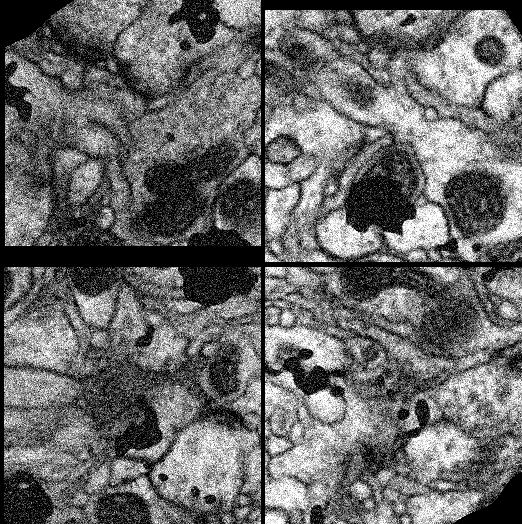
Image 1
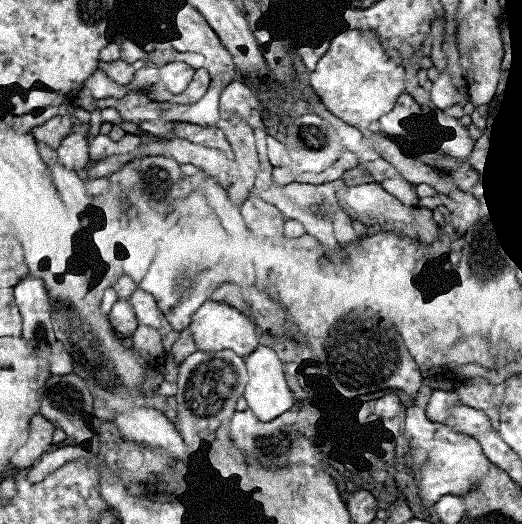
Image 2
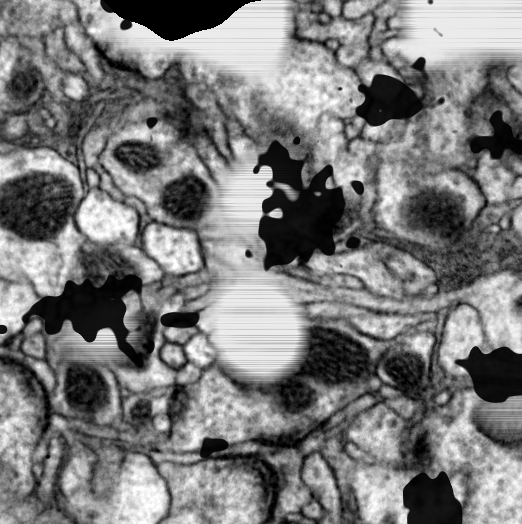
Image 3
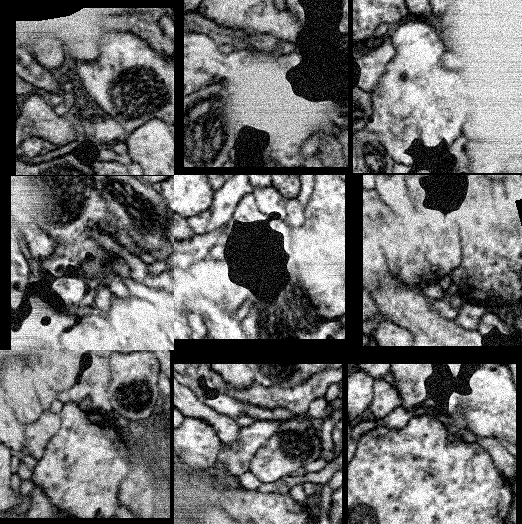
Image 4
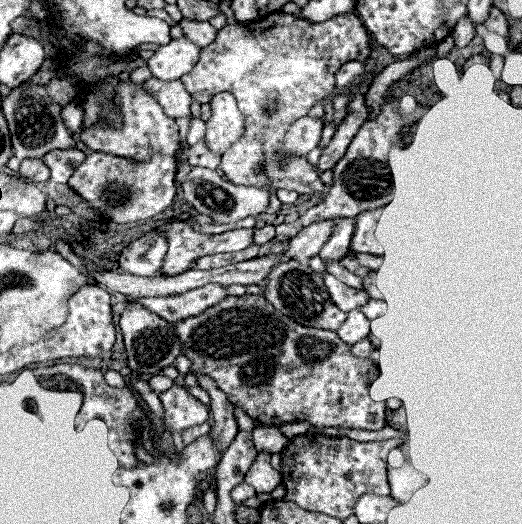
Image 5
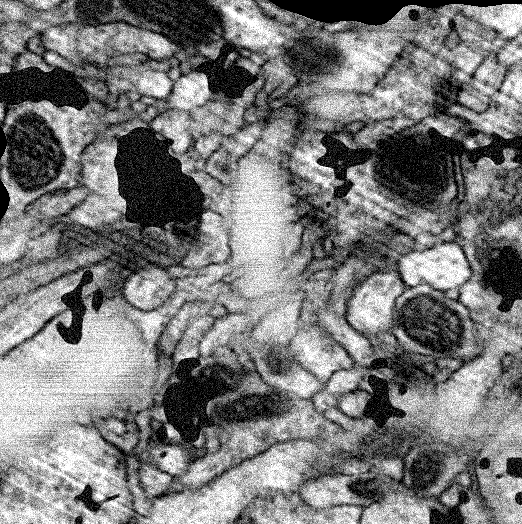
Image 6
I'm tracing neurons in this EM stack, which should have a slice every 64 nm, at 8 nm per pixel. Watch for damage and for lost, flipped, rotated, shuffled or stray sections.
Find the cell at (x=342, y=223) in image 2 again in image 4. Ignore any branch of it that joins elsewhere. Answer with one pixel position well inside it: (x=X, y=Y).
(x=103, y=299)

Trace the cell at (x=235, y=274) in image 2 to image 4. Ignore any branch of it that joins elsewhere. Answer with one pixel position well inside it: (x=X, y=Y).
(x=181, y=253)

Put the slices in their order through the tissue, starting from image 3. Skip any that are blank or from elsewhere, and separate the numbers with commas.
3, 5, 1, 4, 6, 2

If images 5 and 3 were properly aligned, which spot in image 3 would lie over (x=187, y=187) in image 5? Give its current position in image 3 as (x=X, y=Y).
(x=366, y=206)

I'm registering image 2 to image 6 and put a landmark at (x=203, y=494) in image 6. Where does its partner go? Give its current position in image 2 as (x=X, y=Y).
(x=41, y=184)

